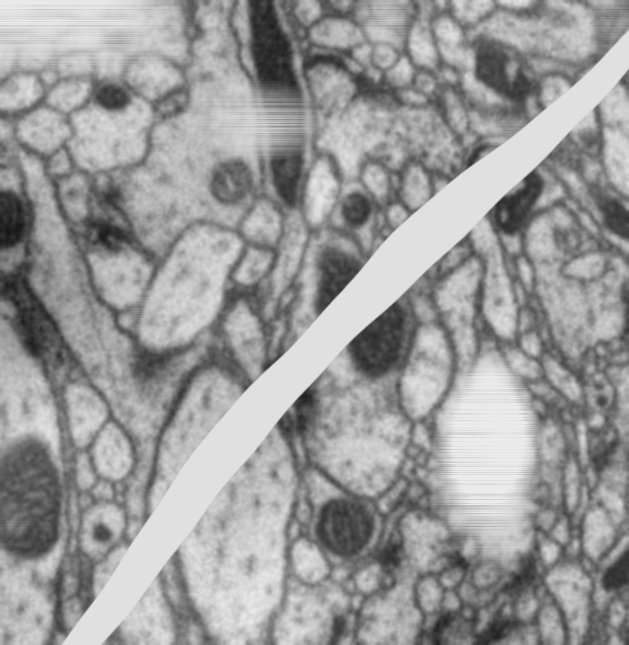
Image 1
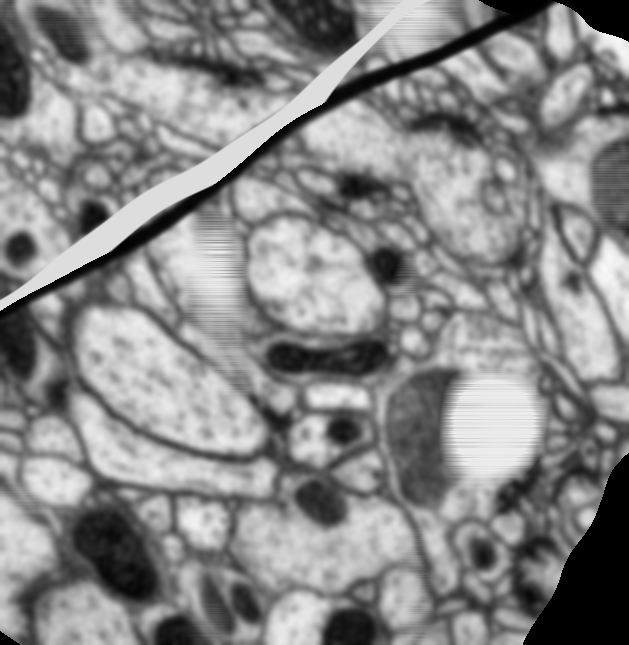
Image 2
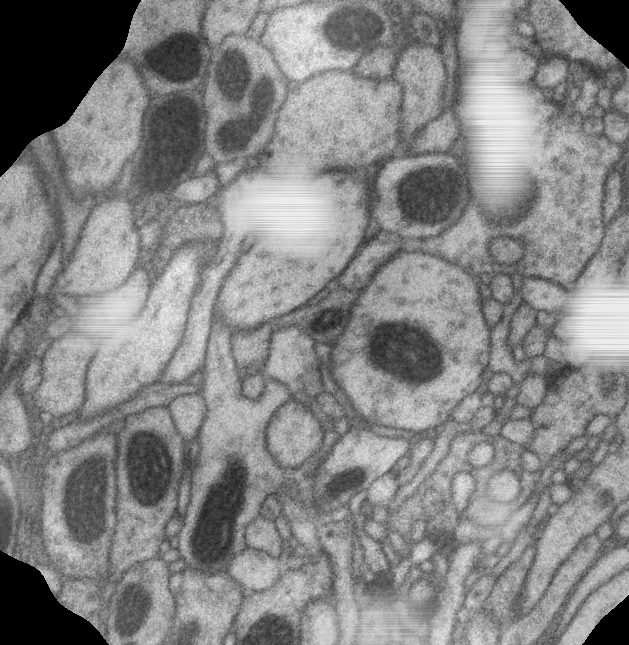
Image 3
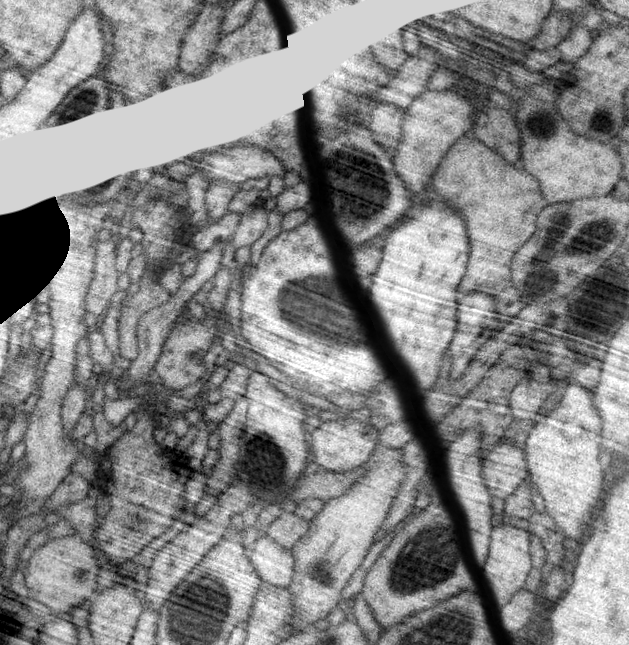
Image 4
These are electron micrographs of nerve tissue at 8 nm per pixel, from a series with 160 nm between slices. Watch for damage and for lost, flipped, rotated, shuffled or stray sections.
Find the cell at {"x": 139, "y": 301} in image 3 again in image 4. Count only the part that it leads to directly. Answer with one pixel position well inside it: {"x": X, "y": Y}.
{"x": 504, "y": 468}

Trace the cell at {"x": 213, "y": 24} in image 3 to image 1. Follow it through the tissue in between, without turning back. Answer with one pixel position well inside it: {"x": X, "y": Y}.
{"x": 44, "y": 130}

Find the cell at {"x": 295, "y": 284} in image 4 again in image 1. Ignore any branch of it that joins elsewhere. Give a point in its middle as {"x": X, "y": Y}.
{"x": 426, "y": 376}

